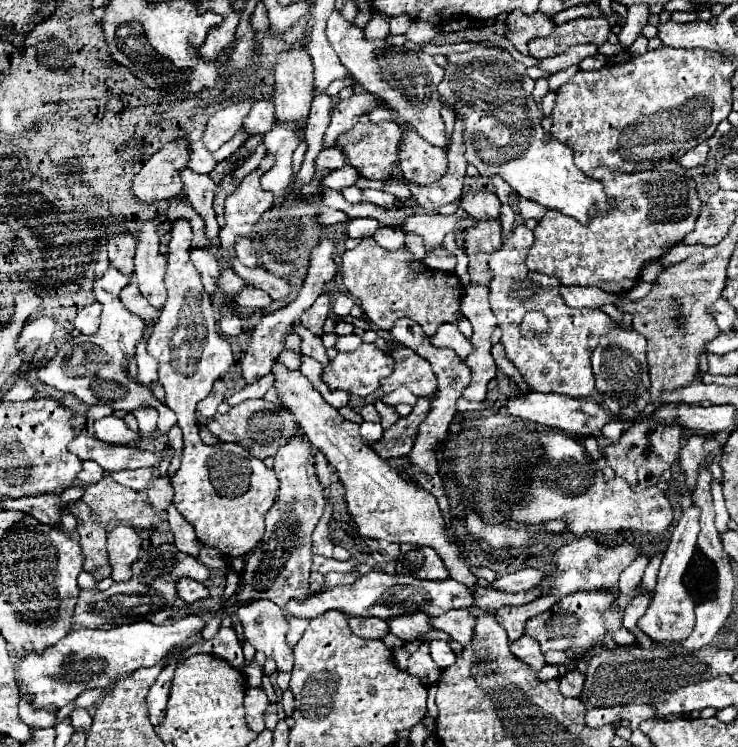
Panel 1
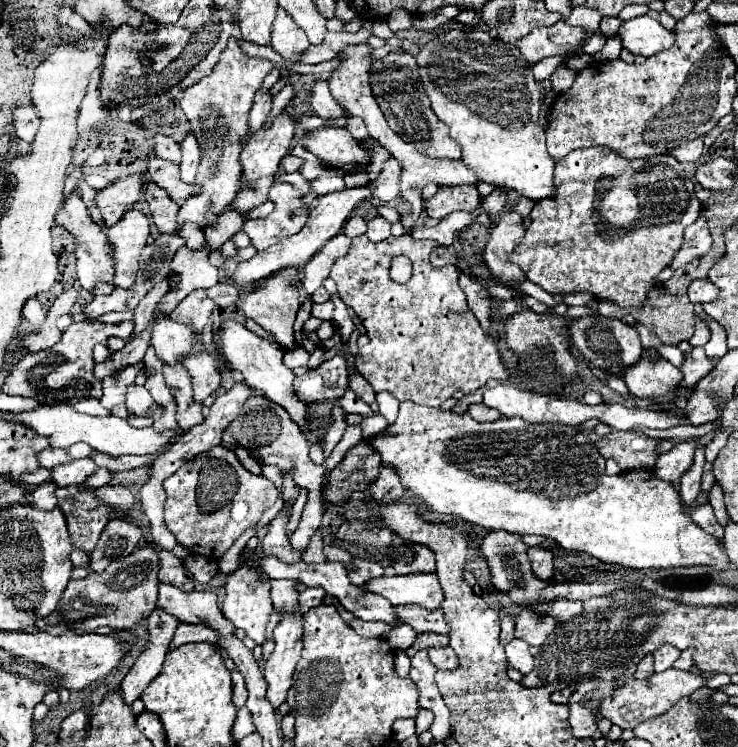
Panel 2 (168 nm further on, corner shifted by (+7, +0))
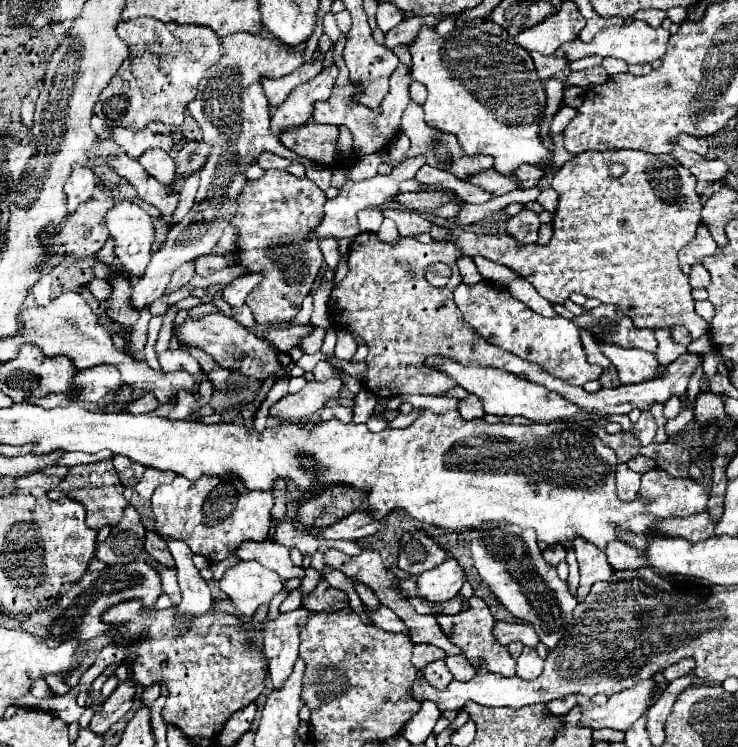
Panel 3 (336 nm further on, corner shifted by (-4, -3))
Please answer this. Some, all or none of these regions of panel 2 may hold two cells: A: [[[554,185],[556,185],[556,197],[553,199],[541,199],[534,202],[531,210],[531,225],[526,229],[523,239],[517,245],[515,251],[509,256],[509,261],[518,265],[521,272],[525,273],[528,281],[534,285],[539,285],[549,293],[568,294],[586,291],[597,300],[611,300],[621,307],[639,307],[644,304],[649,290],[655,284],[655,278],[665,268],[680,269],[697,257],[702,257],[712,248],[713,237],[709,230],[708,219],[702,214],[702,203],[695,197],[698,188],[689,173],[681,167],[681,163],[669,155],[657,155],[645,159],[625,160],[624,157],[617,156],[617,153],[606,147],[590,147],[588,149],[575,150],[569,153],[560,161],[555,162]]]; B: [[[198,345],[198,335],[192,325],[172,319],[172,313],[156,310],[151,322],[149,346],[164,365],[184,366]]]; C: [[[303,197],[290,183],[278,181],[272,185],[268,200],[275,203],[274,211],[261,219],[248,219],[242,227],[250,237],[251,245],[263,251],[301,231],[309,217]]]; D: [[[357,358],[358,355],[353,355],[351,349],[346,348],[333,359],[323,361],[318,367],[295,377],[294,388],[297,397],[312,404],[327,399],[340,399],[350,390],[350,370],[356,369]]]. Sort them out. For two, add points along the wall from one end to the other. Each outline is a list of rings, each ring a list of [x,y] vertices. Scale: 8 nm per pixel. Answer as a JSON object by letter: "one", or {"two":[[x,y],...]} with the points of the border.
{"A":{"two":[[702,214],[684,229],[680,246],[673,254],[672,259],[667,264],[668,266]]},"B":"one","C":"one","D":"one"}

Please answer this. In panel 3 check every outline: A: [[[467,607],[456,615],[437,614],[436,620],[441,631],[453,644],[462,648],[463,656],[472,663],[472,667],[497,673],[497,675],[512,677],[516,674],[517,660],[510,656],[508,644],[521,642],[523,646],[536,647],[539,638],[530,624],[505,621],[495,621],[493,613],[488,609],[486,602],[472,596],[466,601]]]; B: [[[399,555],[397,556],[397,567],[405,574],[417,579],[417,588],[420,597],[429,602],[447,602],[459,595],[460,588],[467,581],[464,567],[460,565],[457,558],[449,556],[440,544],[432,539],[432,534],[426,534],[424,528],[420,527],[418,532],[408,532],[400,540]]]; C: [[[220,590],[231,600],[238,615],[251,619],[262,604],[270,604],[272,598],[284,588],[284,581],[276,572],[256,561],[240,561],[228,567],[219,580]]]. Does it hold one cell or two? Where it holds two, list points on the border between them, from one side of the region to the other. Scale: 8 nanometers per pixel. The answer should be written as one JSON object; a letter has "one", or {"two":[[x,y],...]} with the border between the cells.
{"A":{"two":[[495,621],[492,626],[492,634],[506,647]]},"B":{"two":[[450,556],[437,566],[423,571],[416,578]]},"C":"one"}

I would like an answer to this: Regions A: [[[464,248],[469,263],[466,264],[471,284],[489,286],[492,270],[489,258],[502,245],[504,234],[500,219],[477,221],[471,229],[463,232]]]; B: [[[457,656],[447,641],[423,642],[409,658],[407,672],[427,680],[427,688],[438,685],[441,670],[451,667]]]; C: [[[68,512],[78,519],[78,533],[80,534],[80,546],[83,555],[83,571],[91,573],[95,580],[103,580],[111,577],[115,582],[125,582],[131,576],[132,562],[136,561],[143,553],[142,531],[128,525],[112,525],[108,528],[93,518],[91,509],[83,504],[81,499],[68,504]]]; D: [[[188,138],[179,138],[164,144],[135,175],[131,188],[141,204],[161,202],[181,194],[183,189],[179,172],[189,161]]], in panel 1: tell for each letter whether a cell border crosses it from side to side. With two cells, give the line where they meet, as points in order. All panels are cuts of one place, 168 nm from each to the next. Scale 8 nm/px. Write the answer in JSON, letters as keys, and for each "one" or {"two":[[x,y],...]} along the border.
{"A":"one","B":{"two":[[429,643],[429,654],[440,670]]},"C":{"two":[[108,528],[106,530],[105,548],[111,568],[110,576]]},"D":"one"}

